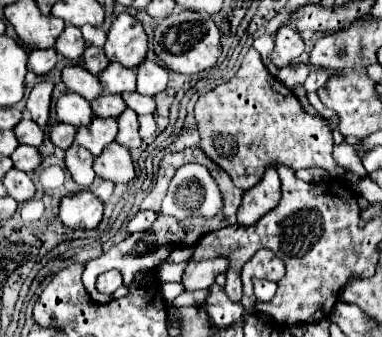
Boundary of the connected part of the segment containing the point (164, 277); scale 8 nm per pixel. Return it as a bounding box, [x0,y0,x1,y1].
[157,261,187,283]

